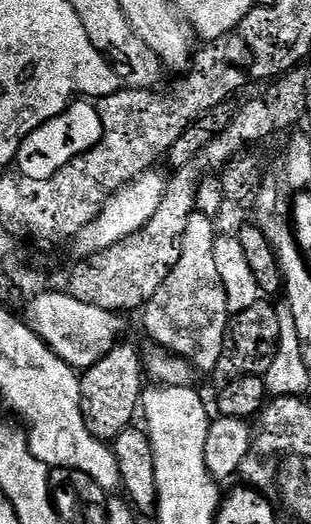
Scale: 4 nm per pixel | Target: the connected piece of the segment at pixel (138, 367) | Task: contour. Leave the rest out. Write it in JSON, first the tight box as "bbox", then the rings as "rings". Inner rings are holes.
{"bbox":[80,346,142,441],"rings":[[[113,346],[108,354],[94,366],[83,372],[80,381],[80,408],[86,425],[95,439],[101,441],[115,440],[133,422],[132,414],[137,414],[141,402],[142,355],[132,347]]]}

